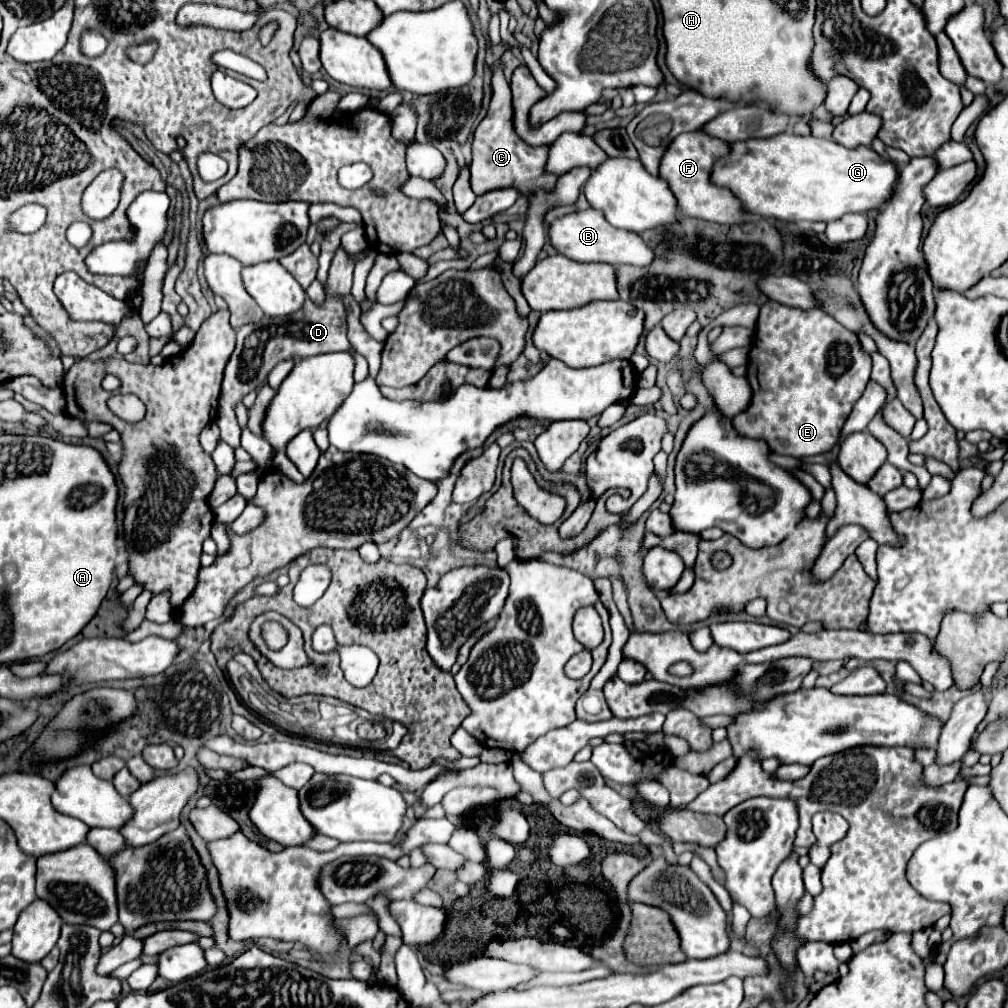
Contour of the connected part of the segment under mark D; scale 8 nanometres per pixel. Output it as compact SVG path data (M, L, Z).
M339 247L333 255L331 269L329 269L329 295L321 307L313 305L309 299L305 299L303 307L291 315L285 317L263 317L257 323L247 323L237 331L237 347L225 367L223 377L223 391L219 397L219 415L217 425L221 429L221 439L225 439L231 447L239 447L241 427L235 419L235 403L241 401L249 391L261 387L261 383L267 383L269 371L283 359L295 359L301 361L311 355L319 353L337 353L347 351L349 339L347 339L347 311L337 299L337 295L345 295L351 291L353 285L353 269L355 261L351 255Z

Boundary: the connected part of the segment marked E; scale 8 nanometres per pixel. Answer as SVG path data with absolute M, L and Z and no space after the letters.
M767 301L763 307L761 307L761 313L759 313L759 321L757 321L757 335L755 335L755 341L753 341L753 349L749 353L749 369L747 369L747 381L753 389L753 399L751 399L751 405L741 411L739 417L733 419L735 427L739 433L747 435L747 437L755 437L755 439L765 439L771 447L771 451L779 453L779 455L791 455L791 457L811 457L811 455L821 455L821 453L827 453L835 447L835 443L839 441L839 435L841 435L841 429L853 409L853 405L857 403L857 399L863 395L865 391L865 385L869 381L869 373L871 373L871 357L863 351L861 343L859 343L859 337L855 333L851 333L849 329L841 327L841 323L837 323L835 319L831 319L829 315L825 315L823 311L819 309L809 309L809 311L803 311L803 309L797 309L797 307L787 307L787 305L781 305L777 301Z

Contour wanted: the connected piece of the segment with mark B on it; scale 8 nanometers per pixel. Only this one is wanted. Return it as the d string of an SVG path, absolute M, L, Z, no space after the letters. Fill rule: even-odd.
M585 209L567 213L551 223L547 229L549 243L559 255L565 255L573 261L601 261L609 265L649 265L653 261L653 251L643 243L637 233L621 231L605 223L605 217L599 211Z

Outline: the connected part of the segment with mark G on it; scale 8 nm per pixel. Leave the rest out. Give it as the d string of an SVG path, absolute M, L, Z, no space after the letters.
M779 133L767 139L729 143L729 155L719 157L711 183L729 189L751 215L781 221L833 221L847 213L879 209L897 183L897 169L873 149L847 149L831 139Z

